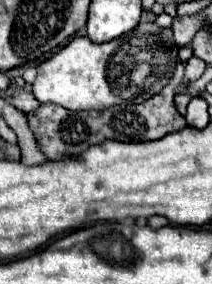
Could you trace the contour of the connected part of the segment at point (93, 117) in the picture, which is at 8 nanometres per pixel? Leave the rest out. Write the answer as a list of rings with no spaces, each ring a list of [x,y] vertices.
[[[180,62],[176,66],[176,72],[168,86],[156,94],[154,98],[146,100],[144,104],[124,104],[124,106],[112,106],[108,110],[96,112],[70,112],[60,106],[40,106],[38,110],[28,114],[28,124],[42,148],[42,152],[50,160],[62,160],[68,156],[78,156],[80,152],[88,150],[94,144],[102,144],[106,140],[118,140],[118,142],[146,142],[146,140],[160,140],[170,132],[180,132],[186,126],[186,118],[176,110],[174,96],[178,88],[186,88],[188,84],[184,78],[184,64]]]

